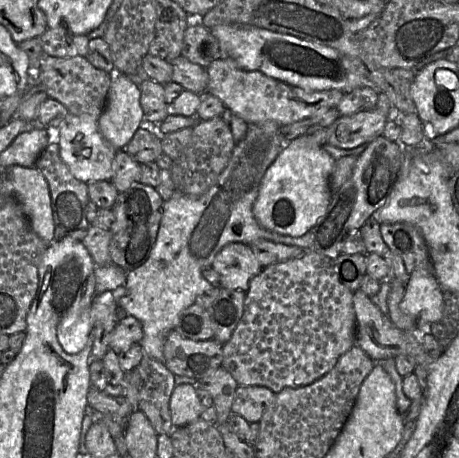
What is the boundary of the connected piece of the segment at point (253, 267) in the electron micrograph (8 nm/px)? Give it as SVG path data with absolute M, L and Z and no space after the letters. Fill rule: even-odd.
M241 242L225 245L215 256L211 268L219 275L219 287L244 292L248 291L250 281L263 269L250 245Z

